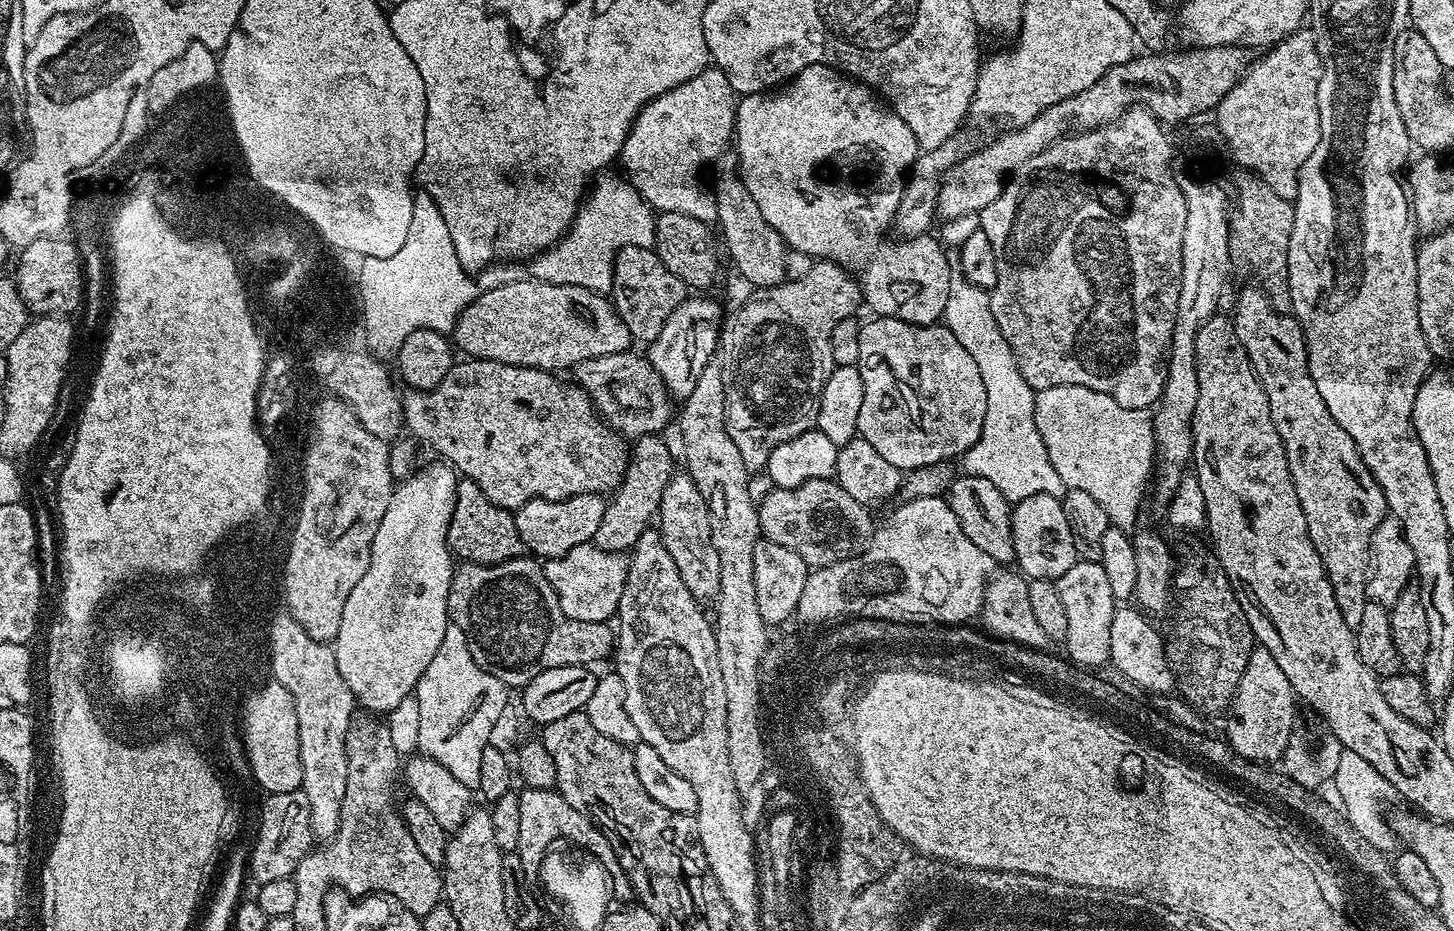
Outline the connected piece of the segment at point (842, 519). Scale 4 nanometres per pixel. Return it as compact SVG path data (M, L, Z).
M835 479L811 480L797 488L773 487L772 492L764 496L764 501L759 501L760 510L760 535L770 542L778 542L778 546L786 546L786 550L794 550L813 569L825 568L834 562L848 560L858 556L864 551L867 543L872 538L874 523L872 516L865 505L860 504Z

